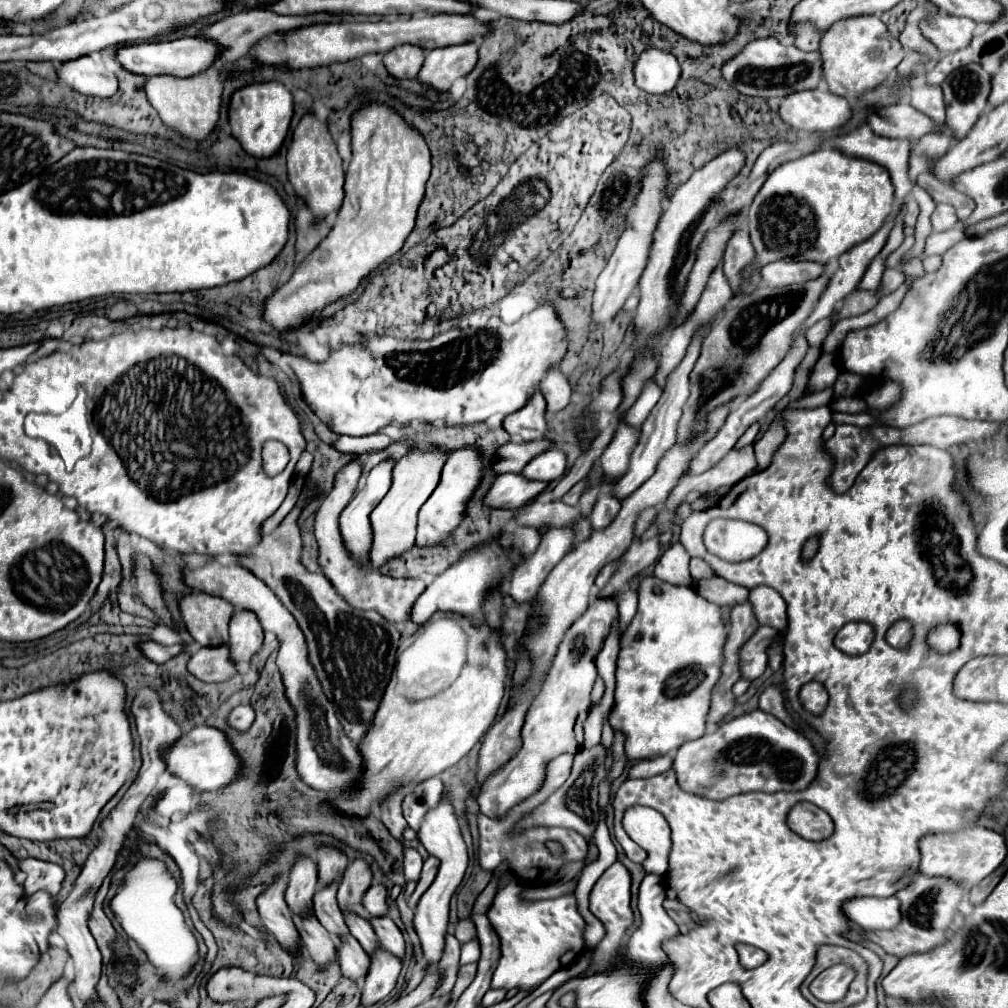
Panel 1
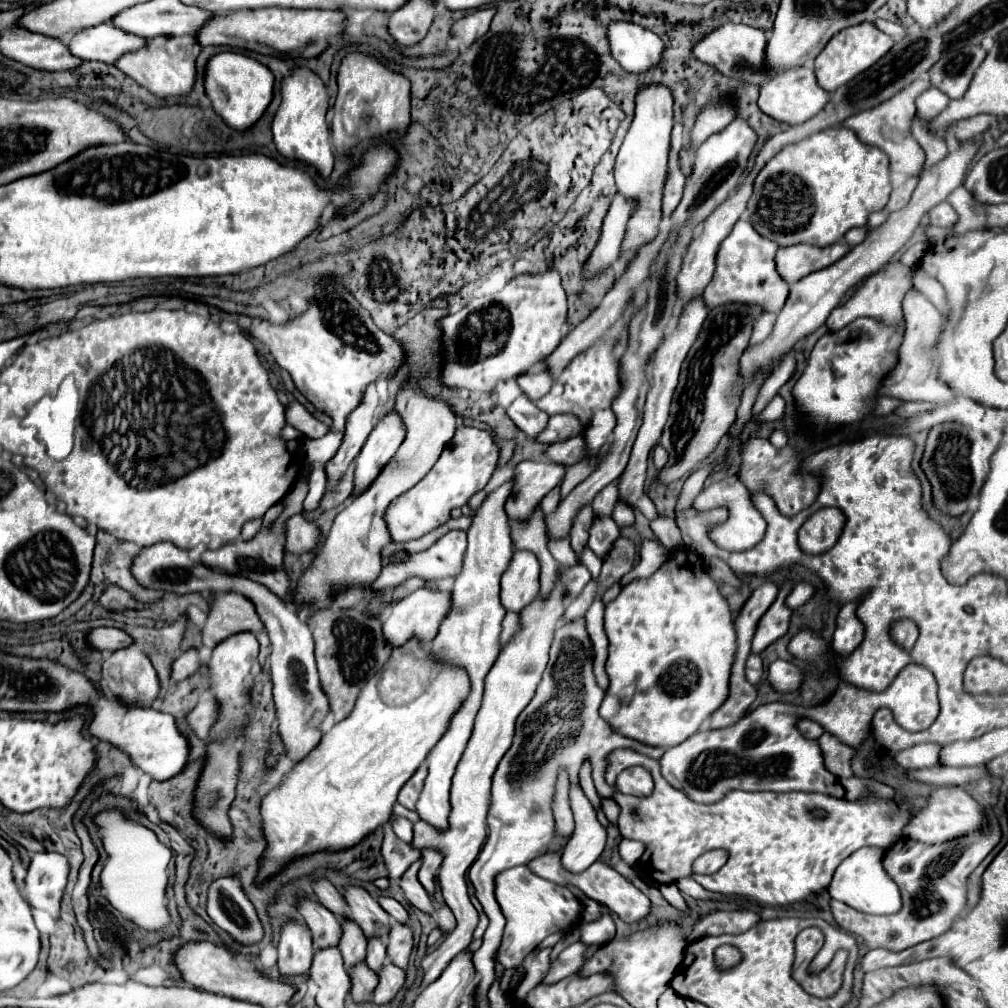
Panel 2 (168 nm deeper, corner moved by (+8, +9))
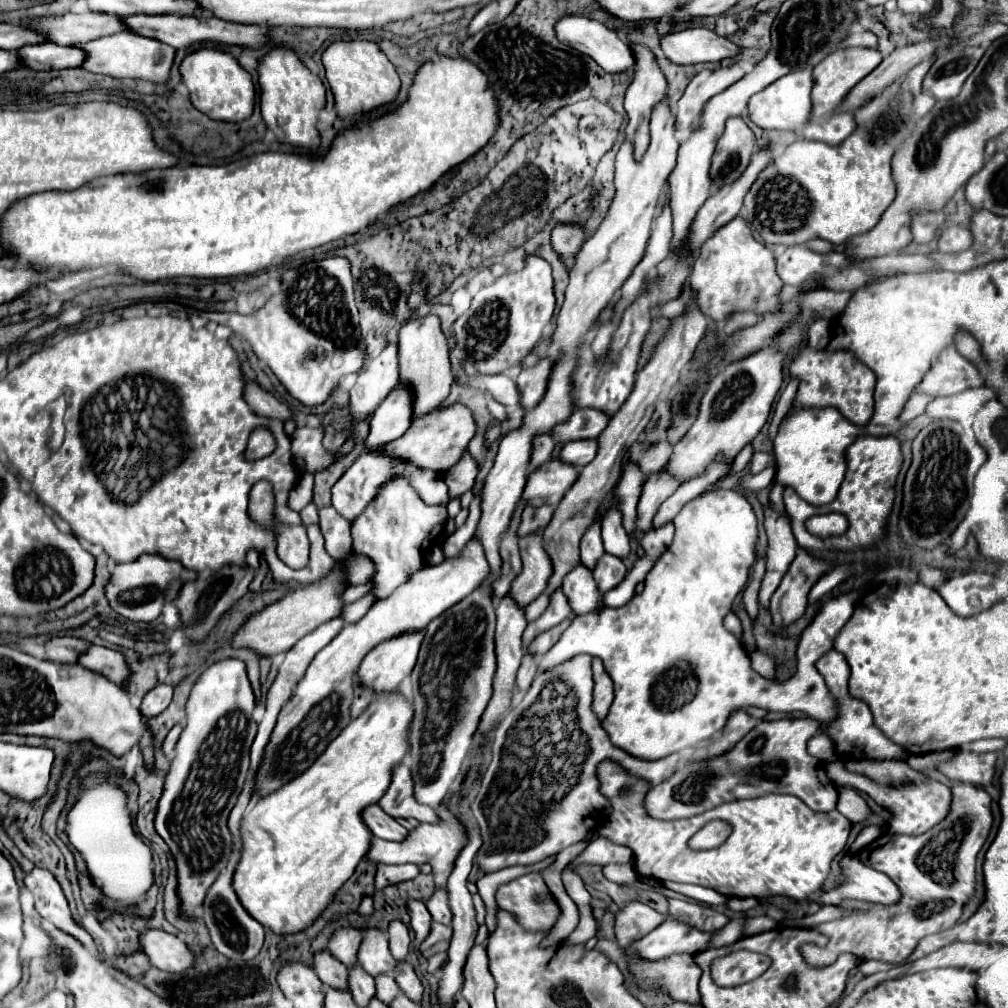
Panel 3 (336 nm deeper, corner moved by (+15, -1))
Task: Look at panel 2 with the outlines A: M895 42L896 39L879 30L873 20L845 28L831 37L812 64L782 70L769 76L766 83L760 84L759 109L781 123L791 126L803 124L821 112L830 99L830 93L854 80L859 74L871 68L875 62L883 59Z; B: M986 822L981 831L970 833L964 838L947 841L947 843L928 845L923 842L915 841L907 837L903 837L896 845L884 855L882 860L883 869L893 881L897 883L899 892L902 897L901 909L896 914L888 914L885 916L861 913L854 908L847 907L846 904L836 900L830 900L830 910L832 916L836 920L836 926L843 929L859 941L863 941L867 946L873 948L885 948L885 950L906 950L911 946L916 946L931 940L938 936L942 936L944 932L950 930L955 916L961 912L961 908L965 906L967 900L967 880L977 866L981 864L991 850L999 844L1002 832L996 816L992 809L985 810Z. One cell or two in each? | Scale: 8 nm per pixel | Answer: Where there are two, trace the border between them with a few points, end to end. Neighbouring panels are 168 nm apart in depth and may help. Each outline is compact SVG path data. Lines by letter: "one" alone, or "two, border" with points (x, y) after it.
A: two, border (812, 63), (814, 78), (829, 93)
B: one

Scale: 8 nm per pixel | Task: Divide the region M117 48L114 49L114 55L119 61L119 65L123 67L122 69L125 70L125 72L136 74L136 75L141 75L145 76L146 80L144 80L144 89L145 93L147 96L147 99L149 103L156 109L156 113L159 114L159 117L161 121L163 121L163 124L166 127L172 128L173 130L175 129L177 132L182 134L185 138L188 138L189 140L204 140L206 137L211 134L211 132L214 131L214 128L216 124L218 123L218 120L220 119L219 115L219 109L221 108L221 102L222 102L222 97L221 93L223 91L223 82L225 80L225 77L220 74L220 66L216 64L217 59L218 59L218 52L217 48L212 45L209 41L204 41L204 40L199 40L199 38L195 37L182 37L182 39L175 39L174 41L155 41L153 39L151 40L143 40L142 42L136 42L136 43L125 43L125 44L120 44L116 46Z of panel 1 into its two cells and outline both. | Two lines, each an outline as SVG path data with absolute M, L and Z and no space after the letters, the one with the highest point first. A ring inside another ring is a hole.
M182 37L174 41L143 40L116 46L114 55L125 72L145 76L173 75L174 77L191 77L204 71L208 65L217 62L217 48L209 41L195 37Z
M213 63L204 71L191 77L174 77L173 75L149 76L144 80L144 89L149 103L156 109L166 127L175 129L189 140L204 140L214 131L220 119L223 82L220 66Z

